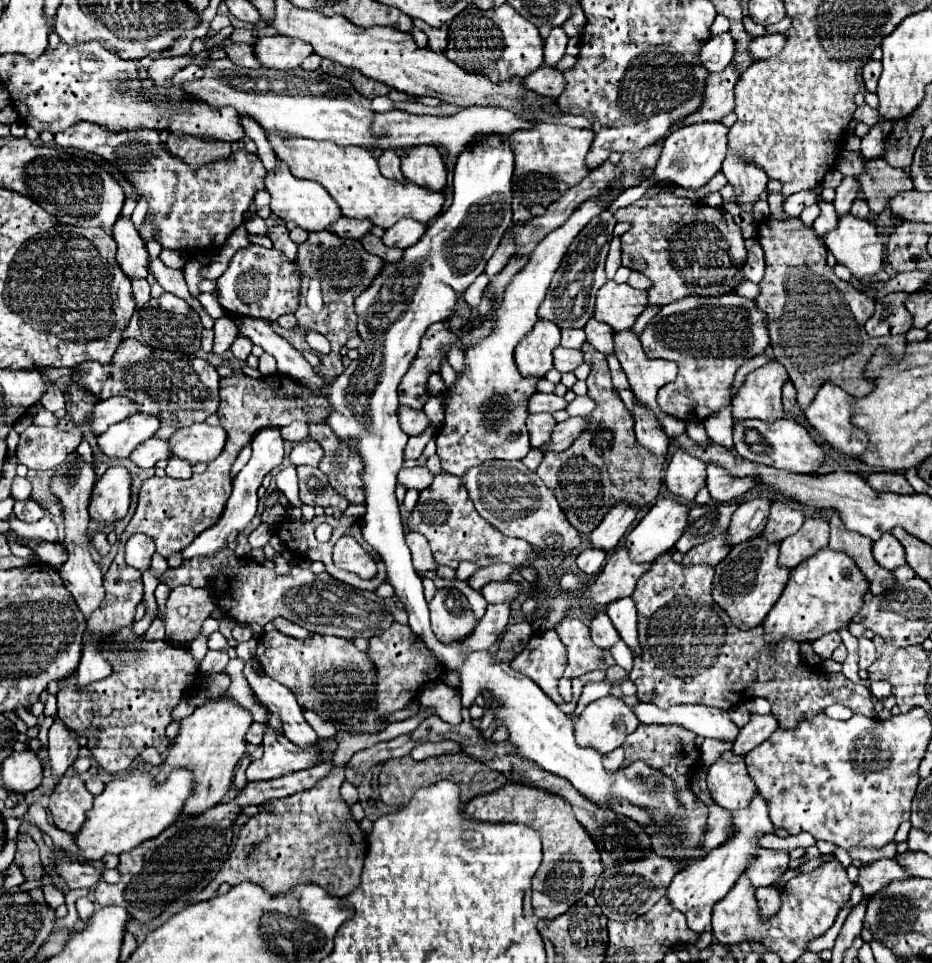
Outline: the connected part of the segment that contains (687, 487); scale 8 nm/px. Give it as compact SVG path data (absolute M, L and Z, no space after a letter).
M678 449L668 463L664 481L670 493L692 501L706 485L706 463L688 451Z

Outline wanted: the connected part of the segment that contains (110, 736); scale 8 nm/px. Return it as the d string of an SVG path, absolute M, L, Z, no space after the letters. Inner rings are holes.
M130 627L112 635L108 659L112 663L112 675L92 683L92 687L76 691L76 687L72 687L72 677L60 683L58 719L84 735L88 731L88 749L92 757L104 771L118 773L126 771L144 747L156 747L160 753L166 751L170 741L164 731L172 721L170 713L180 703L198 667L186 647L134 637Z

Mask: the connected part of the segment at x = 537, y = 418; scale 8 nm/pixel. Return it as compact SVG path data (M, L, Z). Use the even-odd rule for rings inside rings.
M534 413L526 419L528 431L530 431L530 443L532 447L542 447L550 443L552 429L556 427L556 419L550 413Z

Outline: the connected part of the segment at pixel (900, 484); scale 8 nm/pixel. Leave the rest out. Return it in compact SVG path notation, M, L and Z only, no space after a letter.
M870 473L866 477L868 485L872 489L876 489L878 493L886 493L886 491L892 491L892 493L900 493L900 495L906 495L906 493L914 493L912 485L906 481L906 477L902 473Z

